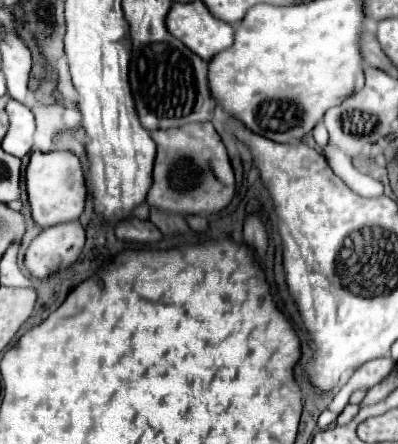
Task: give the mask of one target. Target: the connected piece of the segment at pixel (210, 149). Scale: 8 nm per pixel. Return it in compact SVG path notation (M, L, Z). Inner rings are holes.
M194 123L178 129L150 133L158 153L154 163L154 183L148 193L148 203L166 213L200 215L216 213L230 205L236 193L236 179L226 155L226 149L212 123Z

